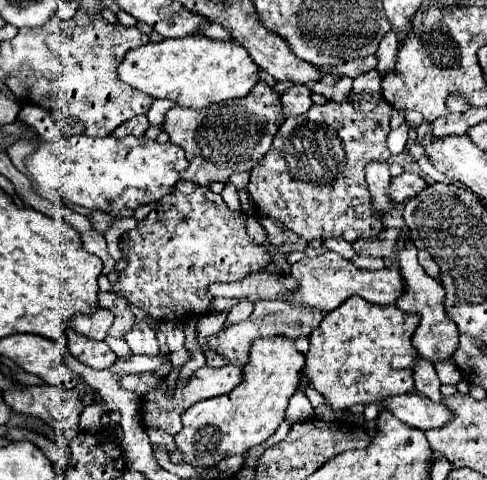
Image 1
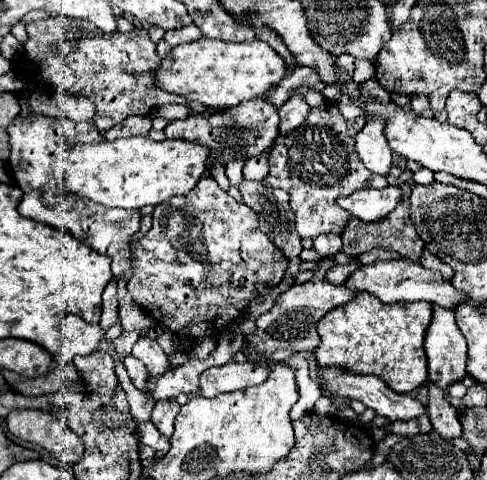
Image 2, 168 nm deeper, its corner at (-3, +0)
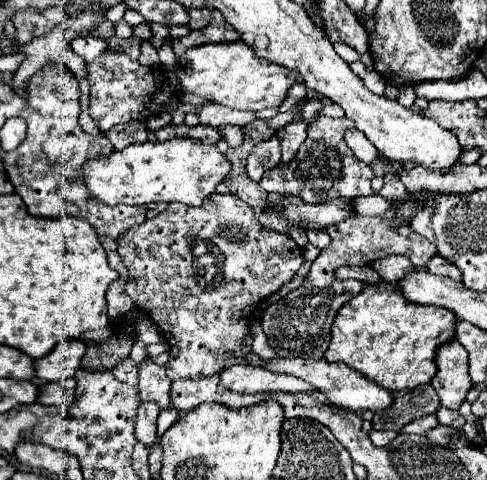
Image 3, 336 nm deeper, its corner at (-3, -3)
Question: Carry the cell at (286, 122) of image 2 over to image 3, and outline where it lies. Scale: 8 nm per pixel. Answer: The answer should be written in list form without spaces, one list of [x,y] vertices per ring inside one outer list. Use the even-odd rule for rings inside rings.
[[[300,120],[278,128],[280,144],[282,144],[282,162],[292,160],[292,156],[298,152],[298,146],[306,140],[306,130],[308,130],[308,124]]]

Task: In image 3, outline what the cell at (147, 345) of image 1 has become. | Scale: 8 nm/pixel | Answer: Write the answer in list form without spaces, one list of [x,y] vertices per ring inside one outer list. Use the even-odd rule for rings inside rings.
[[[150,356],[144,358],[140,362],[140,398],[142,400],[154,400],[160,404],[160,408],[168,408],[170,400],[168,400],[168,392],[170,392],[170,384],[172,380],[166,374],[164,366],[158,366]]]

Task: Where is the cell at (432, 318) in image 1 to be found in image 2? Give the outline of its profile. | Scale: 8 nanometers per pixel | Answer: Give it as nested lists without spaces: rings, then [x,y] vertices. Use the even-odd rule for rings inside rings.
[[[434,305],[434,319],[426,335],[428,381],[448,391],[452,383],[464,379],[466,371],[466,341],[458,331],[454,313]]]

